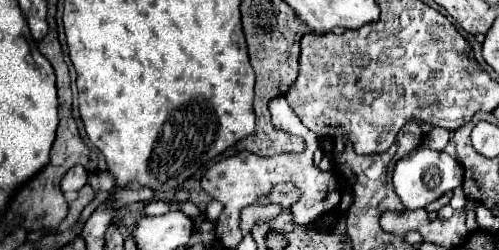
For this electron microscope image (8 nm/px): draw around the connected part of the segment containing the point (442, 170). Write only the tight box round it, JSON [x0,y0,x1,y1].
[394,147,462,209]

